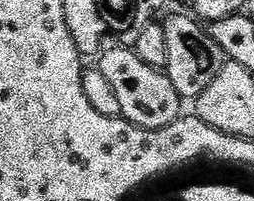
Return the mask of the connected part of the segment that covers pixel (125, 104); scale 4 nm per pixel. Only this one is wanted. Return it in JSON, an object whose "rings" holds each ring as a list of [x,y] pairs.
{"rings":[[[117,43],[103,48],[102,52],[97,54],[96,68],[114,88],[122,116],[134,125],[139,125],[141,129],[168,127],[183,116],[184,98],[178,94],[176,87],[172,87],[172,79],[168,79],[163,70],[148,67],[148,63],[144,63],[144,59],[140,59],[140,55],[136,55],[133,48]]]}

